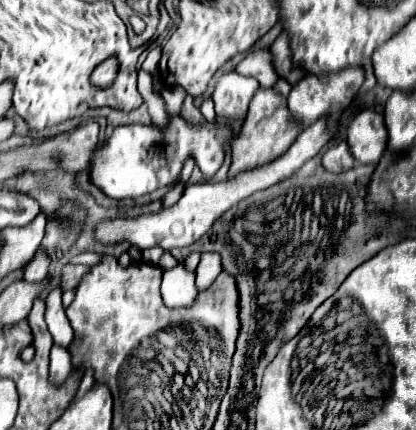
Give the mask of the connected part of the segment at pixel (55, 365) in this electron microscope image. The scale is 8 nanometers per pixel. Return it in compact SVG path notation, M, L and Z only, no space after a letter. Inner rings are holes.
M53 344L49 355L49 380L52 384L60 386L72 370L70 352L66 348Z

